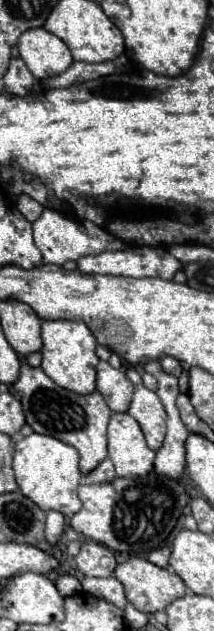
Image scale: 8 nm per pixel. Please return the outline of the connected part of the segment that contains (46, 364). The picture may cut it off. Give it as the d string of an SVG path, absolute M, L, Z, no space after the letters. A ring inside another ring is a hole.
M48 320L42 322L42 370L52 378L58 386L72 390L76 394L92 394L96 390L96 338L88 330L88 326L80 320Z

